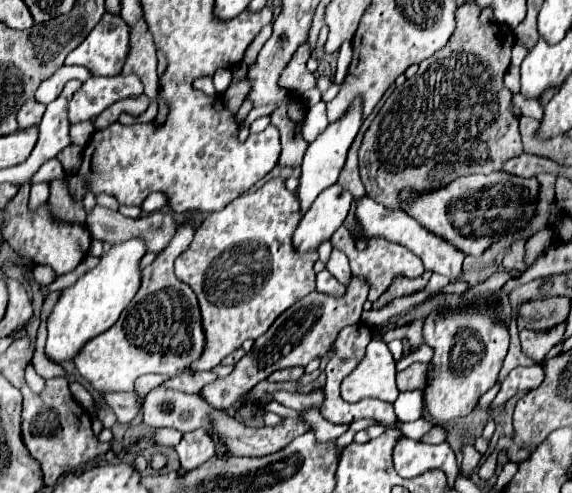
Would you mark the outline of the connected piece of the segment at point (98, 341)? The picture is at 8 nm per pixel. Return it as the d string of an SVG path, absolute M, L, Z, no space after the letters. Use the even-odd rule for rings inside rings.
M180 224L174 242L156 258L154 264L144 268L142 286L134 300L124 308L118 322L86 342L86 346L74 358L74 364L82 378L86 378L98 392L132 392L134 380L142 374L166 374L178 376L188 372L186 368L202 354L204 334L200 322L200 310L196 294L174 276L174 260L188 250L194 236L192 224ZM188 326L198 326L198 332L188 332Z

